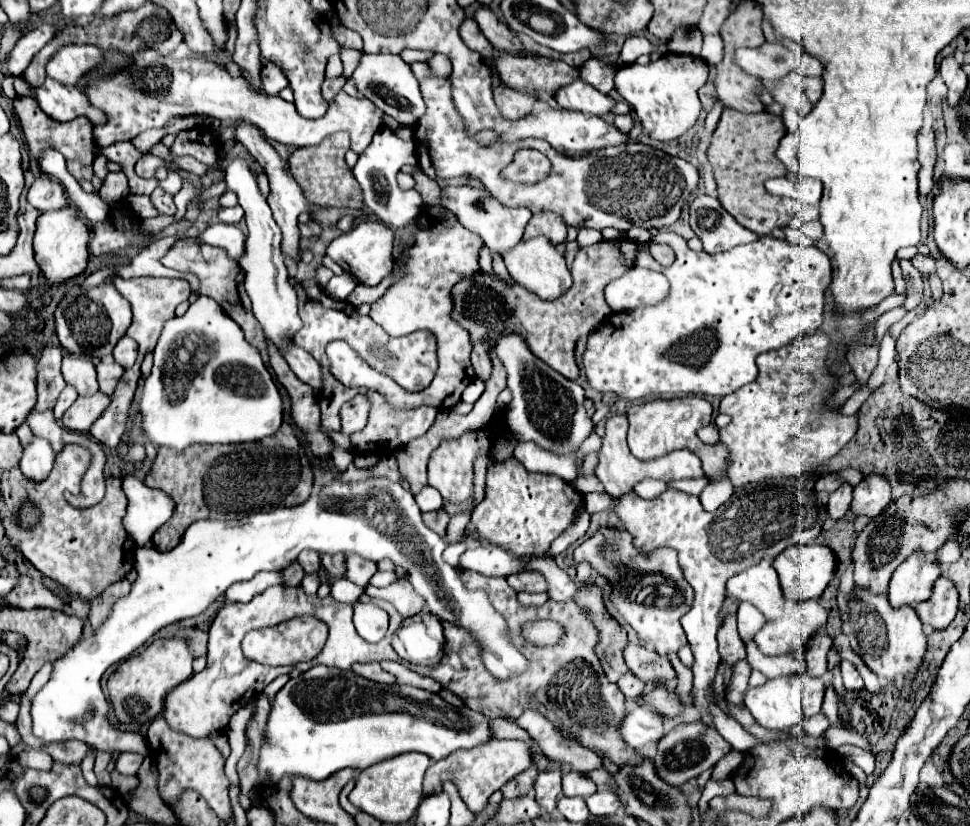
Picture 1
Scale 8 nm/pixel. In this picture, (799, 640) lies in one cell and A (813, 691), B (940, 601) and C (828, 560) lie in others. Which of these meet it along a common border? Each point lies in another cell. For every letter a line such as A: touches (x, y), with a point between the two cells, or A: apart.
A: apart
B: apart
C: touches (803, 599)

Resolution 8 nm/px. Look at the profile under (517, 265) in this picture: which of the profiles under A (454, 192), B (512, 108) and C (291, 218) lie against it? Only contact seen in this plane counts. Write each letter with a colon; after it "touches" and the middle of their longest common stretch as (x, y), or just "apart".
A: touches (513, 246)
B: apart
C: apart

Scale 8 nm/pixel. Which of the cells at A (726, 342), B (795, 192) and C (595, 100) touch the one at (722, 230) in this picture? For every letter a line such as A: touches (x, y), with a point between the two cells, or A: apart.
A: touches (730, 248)
B: apart
C: apart

